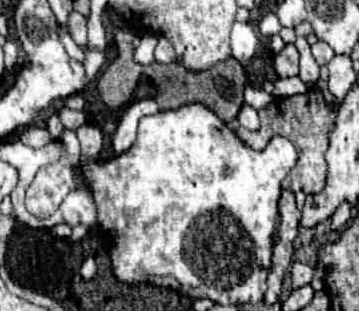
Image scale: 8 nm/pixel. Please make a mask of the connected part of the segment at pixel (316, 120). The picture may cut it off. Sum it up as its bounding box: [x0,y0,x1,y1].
[229,90,335,194]

